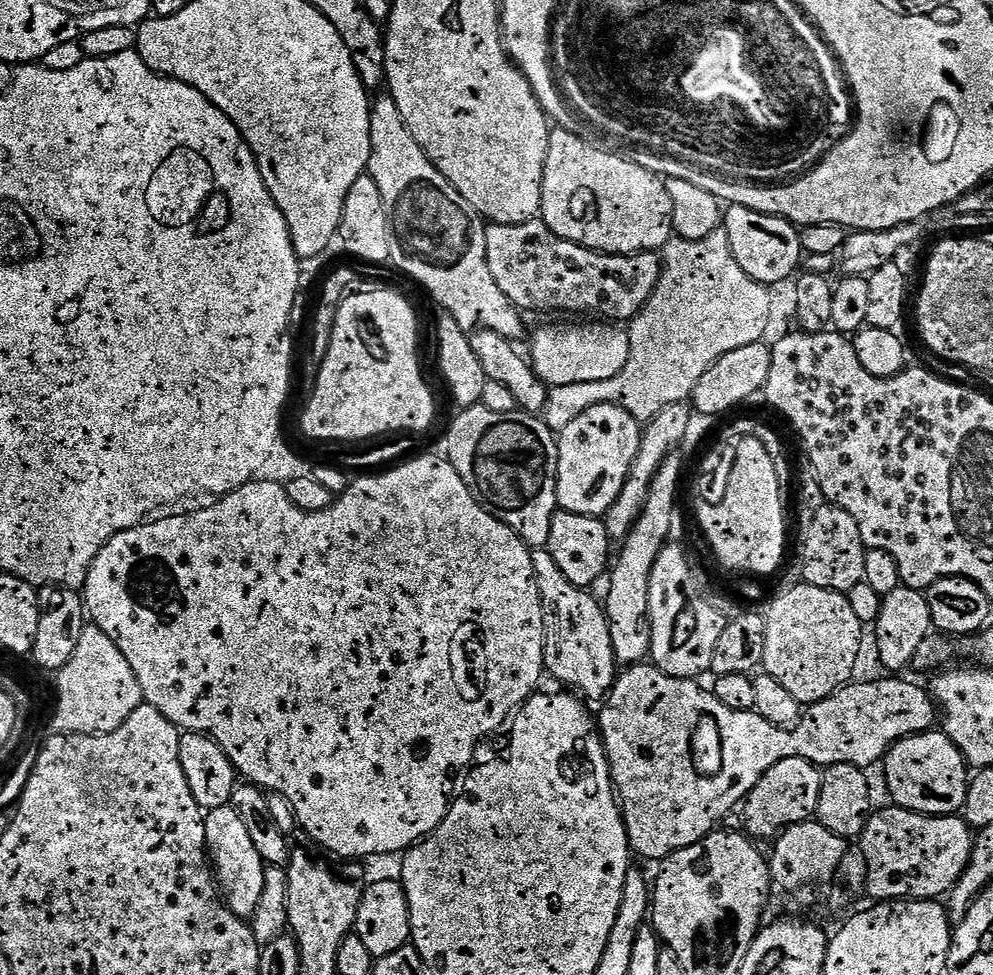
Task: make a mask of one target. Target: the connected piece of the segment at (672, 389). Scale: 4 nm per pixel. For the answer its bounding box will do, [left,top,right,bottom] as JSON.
[542,230,772,434]

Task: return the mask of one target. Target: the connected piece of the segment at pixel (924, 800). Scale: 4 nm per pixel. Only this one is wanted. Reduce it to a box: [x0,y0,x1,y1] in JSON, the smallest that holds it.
[886,730,970,816]

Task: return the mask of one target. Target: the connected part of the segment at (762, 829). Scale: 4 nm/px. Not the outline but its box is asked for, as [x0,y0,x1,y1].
[742,756,824,838]

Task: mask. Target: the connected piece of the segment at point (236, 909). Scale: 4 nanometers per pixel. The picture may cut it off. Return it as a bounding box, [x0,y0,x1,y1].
[204,807,266,918]

